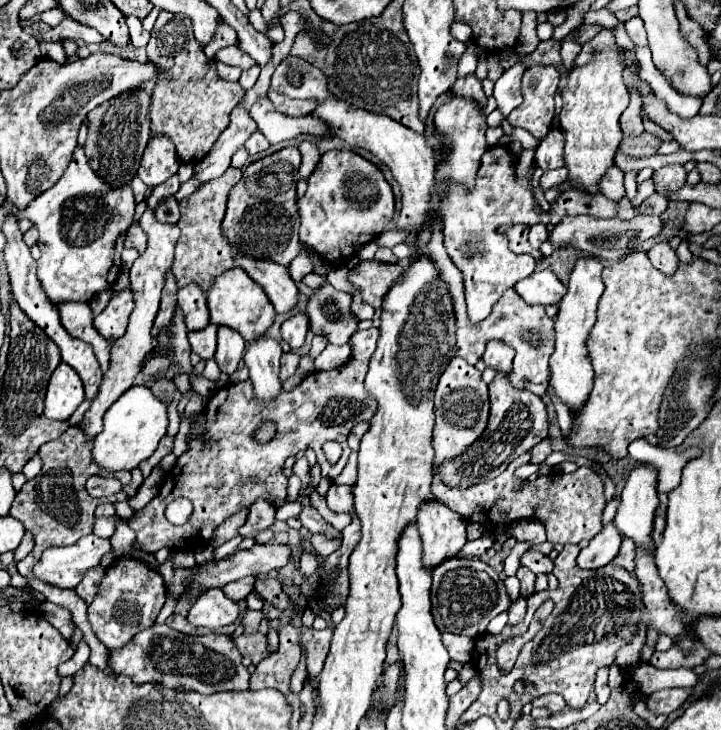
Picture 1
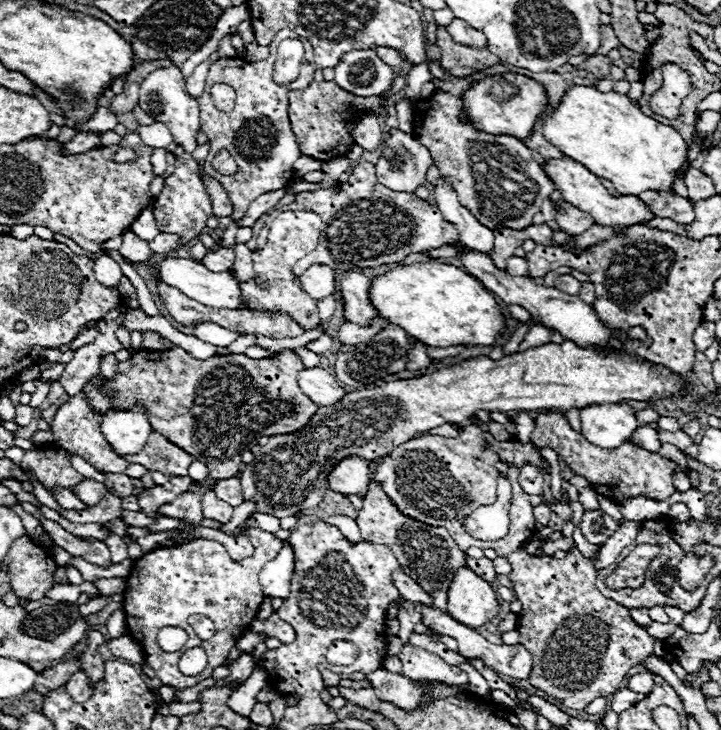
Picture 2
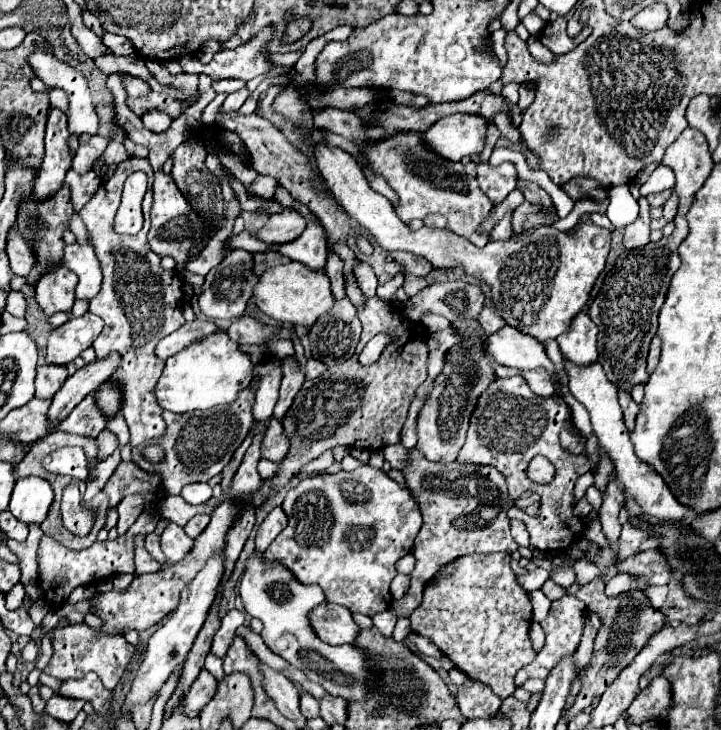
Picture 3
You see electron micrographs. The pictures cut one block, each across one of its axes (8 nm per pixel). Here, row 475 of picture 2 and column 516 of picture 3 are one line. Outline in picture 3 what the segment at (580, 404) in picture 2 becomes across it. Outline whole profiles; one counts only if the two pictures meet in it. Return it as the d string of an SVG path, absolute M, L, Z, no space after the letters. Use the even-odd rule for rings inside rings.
M318 144L314 148L314 160L340 206L364 230L368 230L384 250L412 252L428 260L434 268L464 268L468 276L490 288L492 306L500 310L500 316L506 320L508 326L536 338L542 344L550 338L556 340L560 334L564 334L564 330L568 330L572 318L584 310L590 298L590 290L604 270L610 250L610 230L588 222L586 214L576 224L574 232L560 232L556 228L544 226L536 228L532 234L510 238L504 242L488 242L484 248L478 248L458 234L452 234L452 230L448 228L424 226L416 232L410 230L410 226L400 222L400 218L396 216L392 202L370 188L354 156L350 156L342 148ZM524 306L526 322L520 322Z

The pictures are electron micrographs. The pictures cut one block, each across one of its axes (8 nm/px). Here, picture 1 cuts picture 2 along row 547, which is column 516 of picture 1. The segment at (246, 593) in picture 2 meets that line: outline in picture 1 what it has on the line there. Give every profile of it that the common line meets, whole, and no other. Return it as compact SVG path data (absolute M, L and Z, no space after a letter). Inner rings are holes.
M490 146L488 152L482 158L476 186L474 190L466 190L464 186L450 186L448 194L442 198L440 214L444 216L444 246L448 250L448 256L456 264L456 268L464 276L464 290L466 290L466 306L468 306L468 318L476 326L476 322L482 322L492 312L492 306L500 300L500 294L504 290L512 288L518 280L530 276L534 272L534 256L530 254L514 254L508 248L508 236L506 230L512 224L536 224L540 222L538 212L534 210L534 198L528 190L528 178L518 180L516 178L516 160L510 152L510 148L504 146Z

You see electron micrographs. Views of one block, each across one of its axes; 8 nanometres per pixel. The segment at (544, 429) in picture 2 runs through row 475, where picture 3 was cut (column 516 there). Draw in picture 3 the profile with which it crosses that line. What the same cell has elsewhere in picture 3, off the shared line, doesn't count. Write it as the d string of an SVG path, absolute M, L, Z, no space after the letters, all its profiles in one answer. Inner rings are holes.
M470 554L452 562L454 572L438 572L424 590L424 602L410 616L416 634L432 640L468 678L490 686L500 698L516 690L516 672L536 658L530 642L532 602L510 568L510 554Z

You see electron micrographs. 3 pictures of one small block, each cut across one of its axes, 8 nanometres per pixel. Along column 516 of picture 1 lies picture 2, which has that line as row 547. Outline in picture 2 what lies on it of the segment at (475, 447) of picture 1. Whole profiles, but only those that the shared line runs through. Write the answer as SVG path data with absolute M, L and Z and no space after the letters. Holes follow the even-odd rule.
M376 480L370 482L370 494L366 494L364 508L358 512L356 524L360 526L362 540L374 542L374 544L384 544L384 546L390 546L390 550L394 550L394 556L396 556L402 572L410 574L410 578L414 578L414 582L418 582L432 596L432 608L438 608L442 612L446 612L448 586L450 586L450 578L454 578L454 570L468 566L472 572L476 572L486 582L492 582L496 578L492 560L488 560L488 558L476 560L476 558L466 556L466 564L464 564L464 552L456 548L456 542L452 540L452 536L448 534L446 528L430 526L430 524L418 522L418 520L402 514L394 506L394 502L382 492L382 486Z

